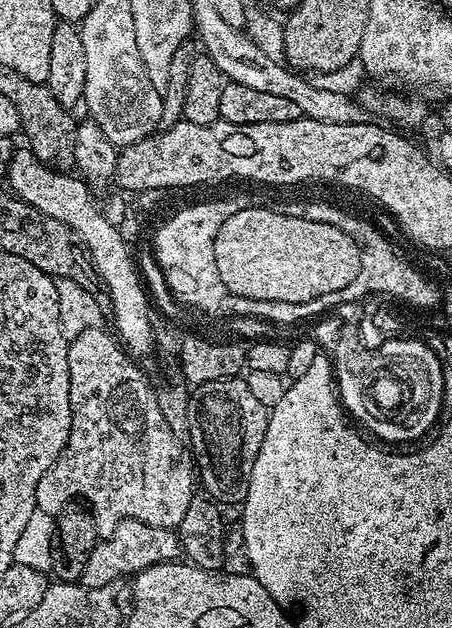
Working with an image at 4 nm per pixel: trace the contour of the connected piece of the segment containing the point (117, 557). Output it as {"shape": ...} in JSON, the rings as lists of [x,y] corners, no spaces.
{"shape":[[[122,520],[106,538],[100,539],[93,554],[89,554],[89,562],[85,562],[81,584],[86,589],[109,588],[118,585],[117,582],[122,576],[134,577],[144,568],[170,564],[178,561],[180,556],[179,533],[176,529],[149,526],[149,522],[140,520]]]}

